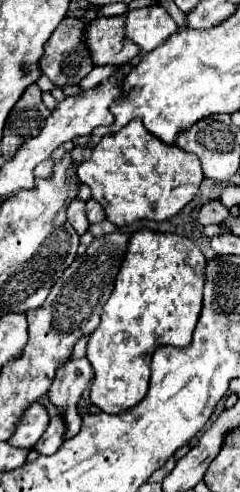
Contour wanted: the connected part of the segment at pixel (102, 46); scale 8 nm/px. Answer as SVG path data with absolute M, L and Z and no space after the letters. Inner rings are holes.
M124 16L92 20L84 30L84 44L90 50L94 66L122 66L140 52L140 48L124 34Z

